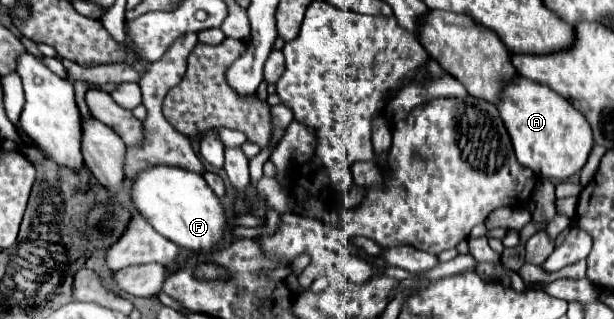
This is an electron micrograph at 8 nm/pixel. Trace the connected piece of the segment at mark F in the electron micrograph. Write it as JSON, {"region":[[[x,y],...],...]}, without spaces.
{"region":[[[151,166],[133,178],[131,200],[137,212],[165,238],[191,252],[211,252],[225,230],[225,214],[219,198],[209,190],[201,174],[177,166]]]}

